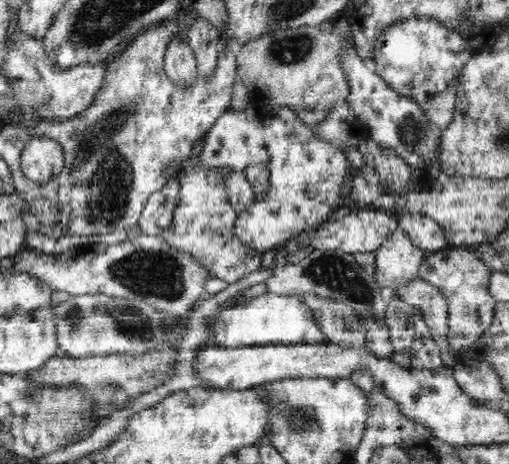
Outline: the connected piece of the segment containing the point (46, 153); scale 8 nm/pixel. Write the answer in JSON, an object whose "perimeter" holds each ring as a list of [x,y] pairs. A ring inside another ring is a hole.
{"perimeter":[[[34,135],[26,143],[21,154],[21,169],[34,183],[54,180],[64,168],[64,149],[54,139],[37,138]]]}

